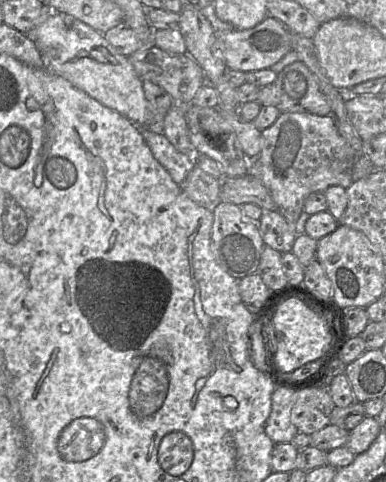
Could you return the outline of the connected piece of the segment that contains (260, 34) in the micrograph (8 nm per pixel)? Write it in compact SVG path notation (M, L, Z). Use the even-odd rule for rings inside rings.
M267 16L257 26L246 30L229 31L216 34L218 52L223 57L229 70L255 72L261 69L270 69L283 56L292 50L290 31L280 21Z

